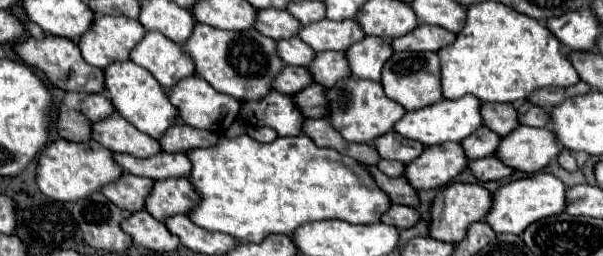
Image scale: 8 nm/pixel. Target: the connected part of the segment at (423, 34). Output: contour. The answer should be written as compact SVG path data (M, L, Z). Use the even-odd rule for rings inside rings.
M421 24L415 30L411 30L405 36L393 38L393 50L395 52L403 52L403 50L413 50L413 52L423 52L423 50L431 50L437 52L441 46L447 46L455 40L455 34L449 30L441 30L437 26L429 26L429 24Z

